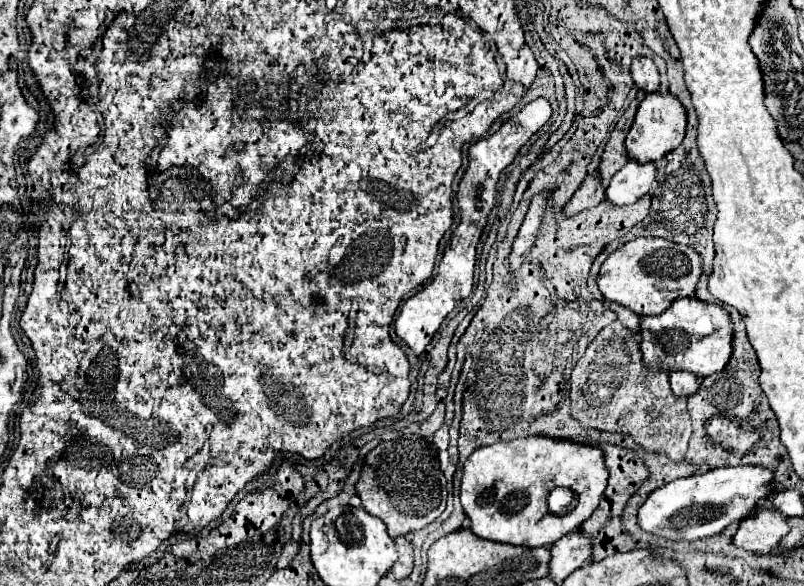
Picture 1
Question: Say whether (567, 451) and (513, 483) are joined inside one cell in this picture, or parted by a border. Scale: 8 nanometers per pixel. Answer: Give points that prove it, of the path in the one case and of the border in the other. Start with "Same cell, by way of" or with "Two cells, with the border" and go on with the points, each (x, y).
Same cell, by way of (541, 474)

